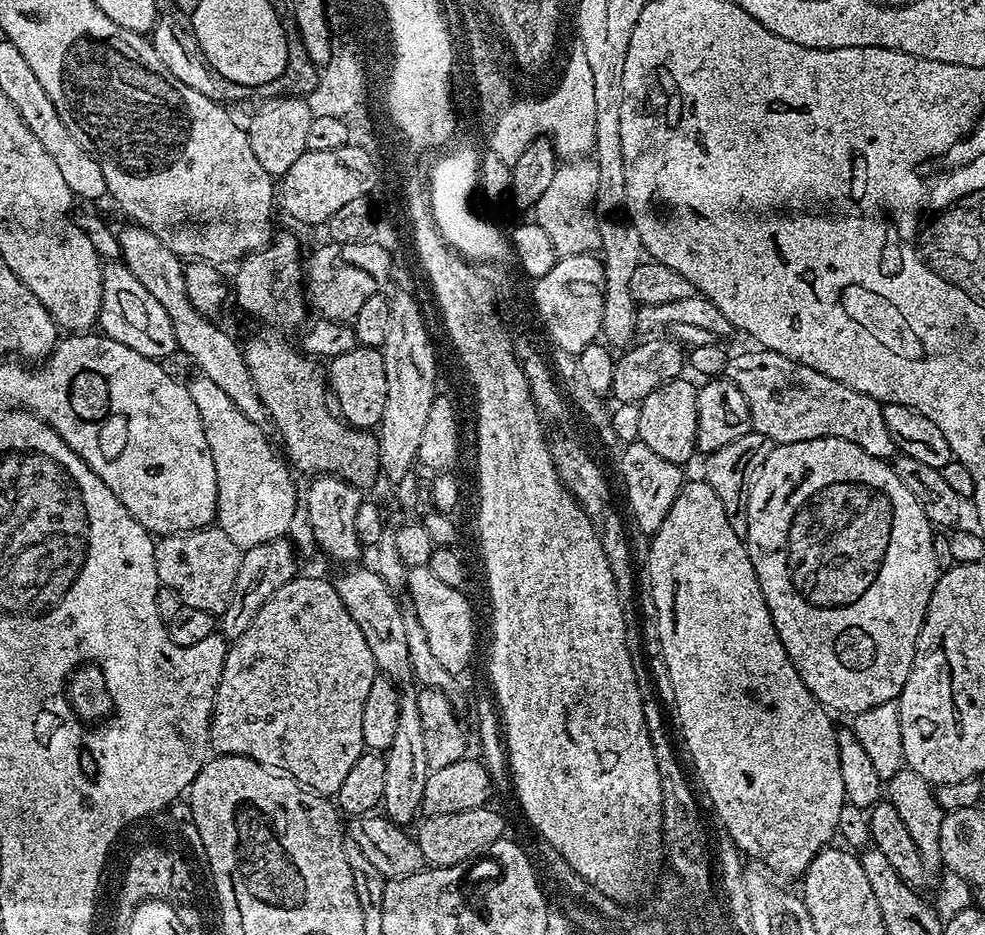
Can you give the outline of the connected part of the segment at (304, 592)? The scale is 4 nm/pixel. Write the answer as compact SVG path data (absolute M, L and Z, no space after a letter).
M297 574L269 598L262 610L258 610L246 634L229 643L226 662L222 666L222 678L218 682L216 701L212 707L212 725L208 731L211 751L222 756L245 756L261 764L263 768L271 768L291 776L305 788L319 792L325 798L335 797L342 782L346 782L346 774L350 774L354 762L358 762L358 758L366 750L362 738L362 710L366 710L366 697L370 694L370 685L374 683L376 675L378 669L374 654L370 654L370 646L366 644L366 638L362 638L362 630L358 630L358 622L350 618L350 610L346 610L342 598L338 598L335 583L331 579L323 580L320 576Z

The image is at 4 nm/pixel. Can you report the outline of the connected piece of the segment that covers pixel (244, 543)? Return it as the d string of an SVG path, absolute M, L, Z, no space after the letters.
M197 375L187 385L187 390L190 398L194 398L194 406L198 406L198 418L202 418L202 430L218 474L215 523L241 550L287 537L288 527L296 516L296 504L298 508L296 484L281 453L276 453L264 437L265 429L250 422L210 378Z

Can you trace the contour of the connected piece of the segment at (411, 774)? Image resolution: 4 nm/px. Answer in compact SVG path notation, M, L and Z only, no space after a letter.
M415 687L403 689L400 697L398 727L394 729L394 742L390 742L386 753L386 790L382 812L388 819L401 826L408 826L412 819L415 821L421 815L426 782L432 772L432 767L426 762L426 742L422 735L422 717L418 714L416 694Z

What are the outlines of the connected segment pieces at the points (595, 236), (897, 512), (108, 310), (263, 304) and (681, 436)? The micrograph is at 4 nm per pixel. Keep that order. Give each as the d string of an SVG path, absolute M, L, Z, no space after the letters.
M572 158L557 167L554 182L550 182L546 194L538 198L534 209L534 223L550 234L550 242L554 242L557 253L582 255L599 249L600 235L593 212L597 190L598 166L595 159Z
M814 438L806 442L790 442L773 447L770 458L757 471L756 481L748 495L748 534L746 547L748 557L754 566L762 598L770 610L774 630L786 646L786 654L792 660L804 685L814 694L814 698L825 708L836 712L857 714L895 701L906 686L912 663L916 657L916 644L924 629L924 616L928 613L928 603L936 585L938 569L934 554L934 526L926 518L918 498L902 486L895 467L888 460L866 454L857 444L842 438Z
M122 262L105 263L103 270L99 331L114 342L122 342L122 346L130 346L130 350L138 350L138 354L150 356L157 362L176 350L170 318L166 310L162 310L162 305L150 295L150 290L146 290L146 286L142 286L142 282L138 282L138 278L134 278Z
M284 232L281 234L273 235L271 242L264 248L258 249L256 252L251 252L250 255L244 257L243 260L239 261L235 265L236 268L236 284L234 280L234 300L236 296L236 304L238 307L241 308L242 311L245 312L248 316L253 316L256 320L261 320L264 324L281 324L284 328L292 328L295 324L303 325L305 323L304 320L304 304L306 308L306 292L302 285L305 283L306 280L306 268L305 265L302 263L302 256L300 260L300 240L296 236L291 236L290 233Z
M687 378L671 380L658 390L646 394L644 400L639 401L638 414L639 443L650 446L654 454L666 458L670 462L681 466L692 455L697 455L696 435L698 434L698 388L691 384Z

